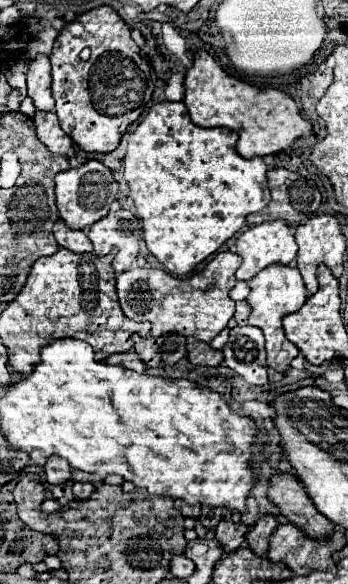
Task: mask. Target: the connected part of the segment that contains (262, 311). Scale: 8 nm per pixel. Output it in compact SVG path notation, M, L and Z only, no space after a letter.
M270 265L270 267L262 269L262 273L252 277L248 281L248 285L250 285L250 295L246 297L246 301L252 305L252 315L248 319L248 325L256 325L264 331L268 367L284 373L290 367L290 361L298 355L298 347L286 339L284 329L282 329L282 317L288 315L288 313L298 311L304 305L306 297L308 297L302 275L298 273L298 267Z

